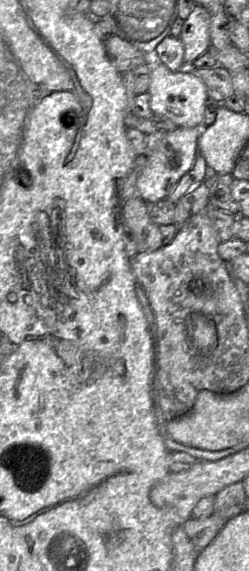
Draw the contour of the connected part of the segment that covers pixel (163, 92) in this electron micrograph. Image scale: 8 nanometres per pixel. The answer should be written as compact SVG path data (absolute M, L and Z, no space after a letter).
M150 58L147 64L151 65L150 84L150 109L158 116L166 117L177 127L193 128L203 124L205 103L208 98L204 82L197 77L191 68L184 68L173 72L156 58Z

